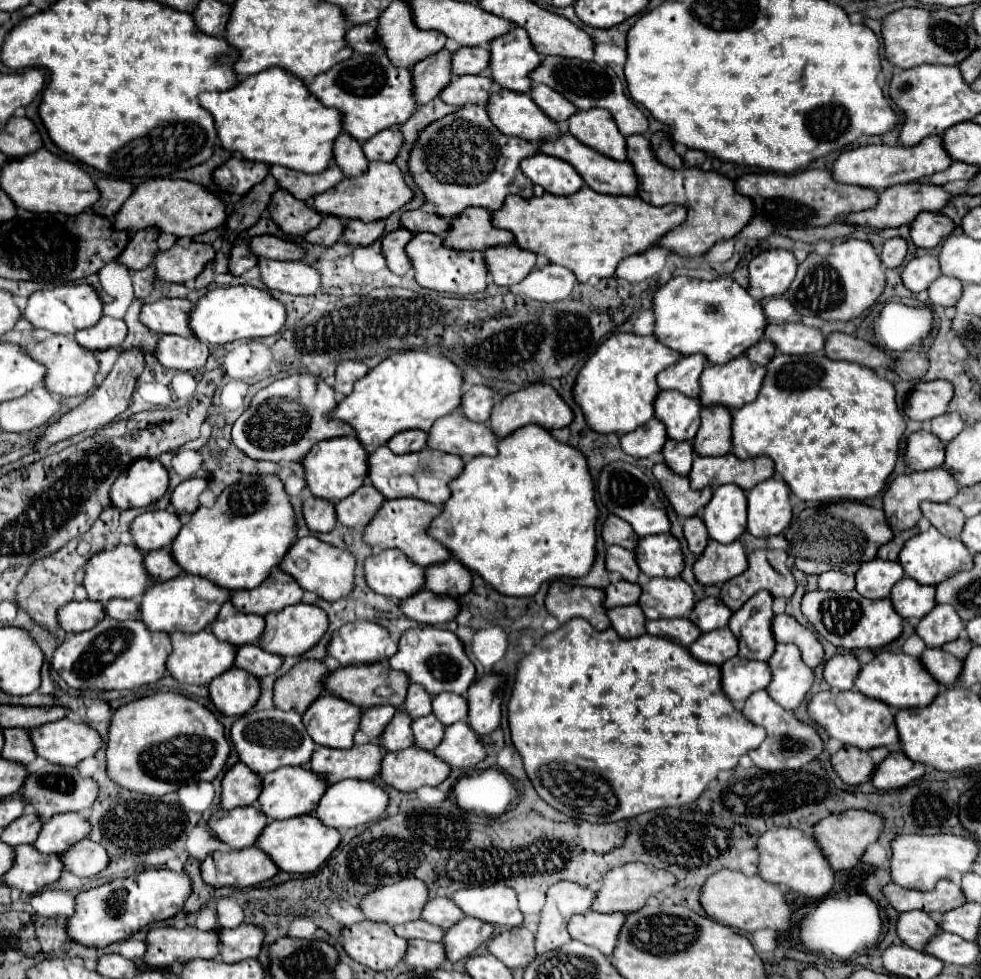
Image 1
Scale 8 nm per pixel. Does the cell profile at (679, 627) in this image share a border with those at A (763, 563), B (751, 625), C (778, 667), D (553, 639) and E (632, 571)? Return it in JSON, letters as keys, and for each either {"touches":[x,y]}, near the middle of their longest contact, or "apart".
{"A":"apart","B":"apart","C":"apart","D":{"touches":[668,638]},"E":"apart"}

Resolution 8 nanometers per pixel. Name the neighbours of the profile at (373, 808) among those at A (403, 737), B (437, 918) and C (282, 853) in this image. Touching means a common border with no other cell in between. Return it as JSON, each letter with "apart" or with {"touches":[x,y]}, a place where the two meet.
{"A":"apart","B":"apart","C":{"touches":[326,823]}}

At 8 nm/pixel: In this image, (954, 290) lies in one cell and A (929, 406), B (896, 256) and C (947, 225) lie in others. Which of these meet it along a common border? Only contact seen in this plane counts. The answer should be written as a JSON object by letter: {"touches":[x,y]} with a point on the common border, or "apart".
{"A":"apart","B":"apart","C":"apart"}

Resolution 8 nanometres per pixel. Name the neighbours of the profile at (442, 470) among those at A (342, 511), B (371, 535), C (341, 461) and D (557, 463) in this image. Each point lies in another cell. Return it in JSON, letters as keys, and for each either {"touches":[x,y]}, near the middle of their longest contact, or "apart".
{"A":{"touches":[377,489]},"B":{"touches":[427,501]},"C":{"touches":[368,467]},"D":{"touches":[453,480]}}

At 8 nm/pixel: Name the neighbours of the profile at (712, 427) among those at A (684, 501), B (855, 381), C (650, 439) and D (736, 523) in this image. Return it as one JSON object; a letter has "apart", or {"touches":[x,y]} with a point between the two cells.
{"A":"apart","B":{"touches":[731,432]},"C":"apart","D":"apart"}

